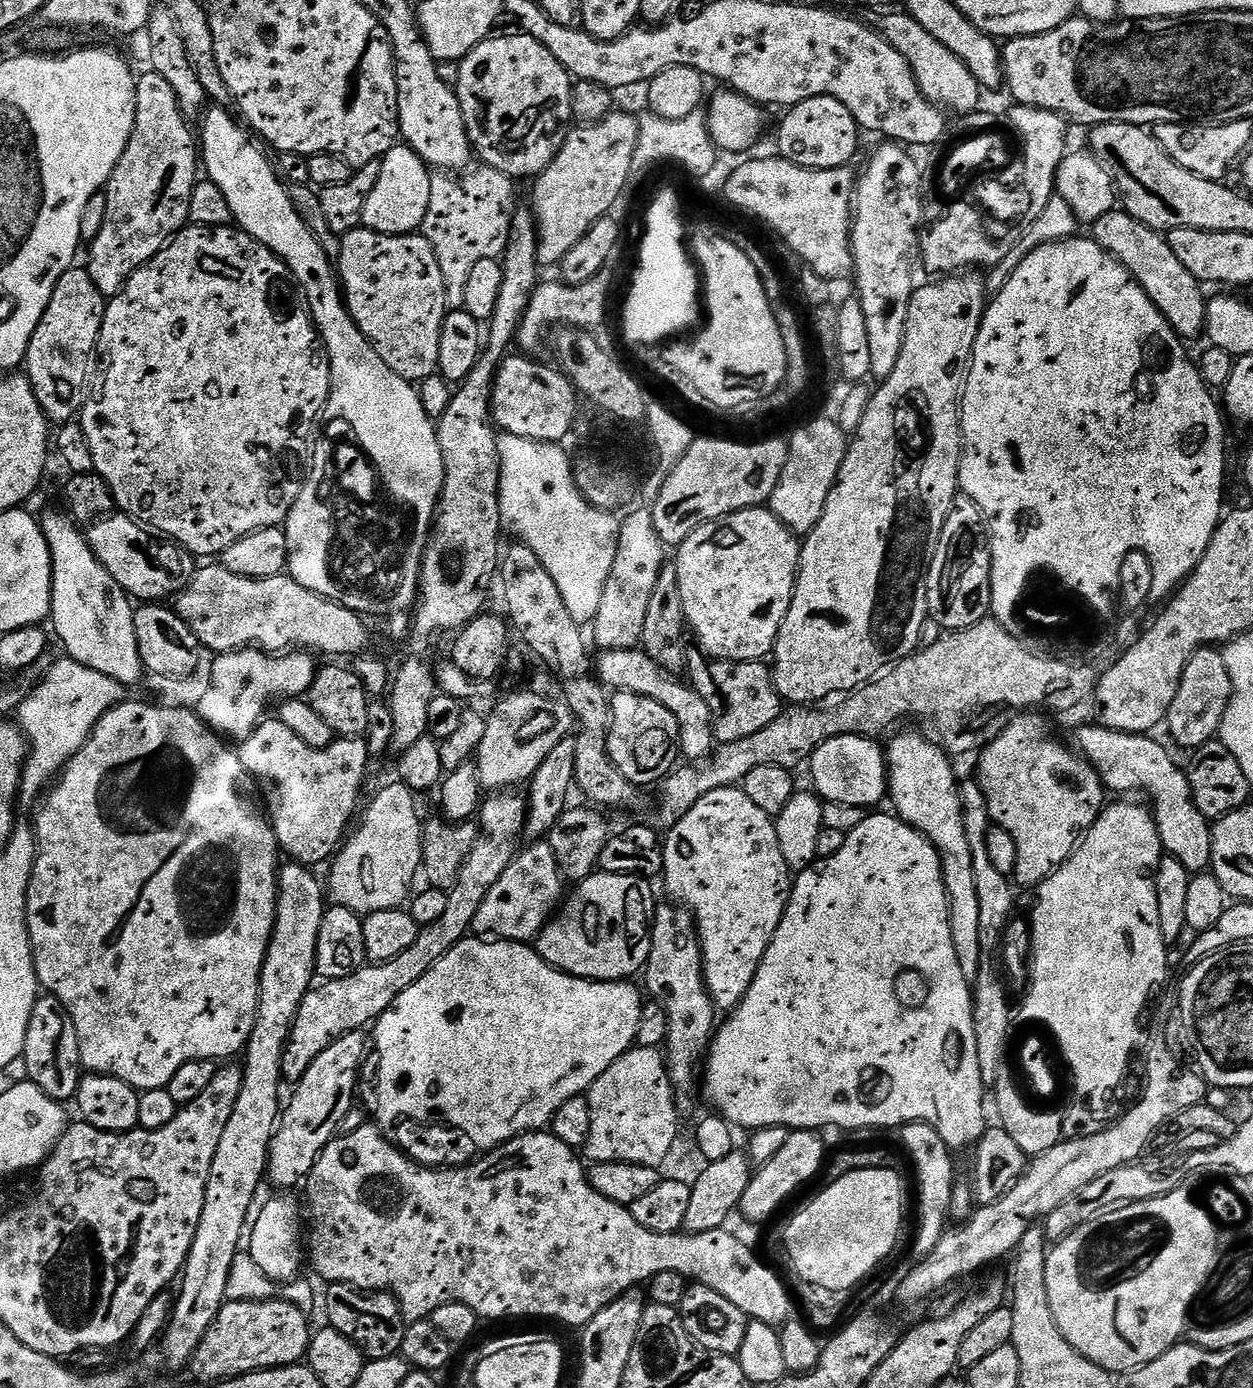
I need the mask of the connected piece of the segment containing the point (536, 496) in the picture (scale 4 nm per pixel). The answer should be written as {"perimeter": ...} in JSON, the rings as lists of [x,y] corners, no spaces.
{"perimeter":[[[507,434],[500,436],[500,522],[507,531],[509,528],[516,535],[513,537],[519,543],[530,546],[530,550],[538,554],[538,562],[542,562],[550,578],[554,578],[558,594],[562,594],[562,602],[566,602],[566,610],[570,610],[570,618],[577,620],[581,626],[588,626],[598,614],[604,583],[606,578],[610,578],[610,570],[618,554],[620,520],[611,511],[596,508],[583,496],[575,482],[573,461],[568,461],[562,449],[560,444]]]}

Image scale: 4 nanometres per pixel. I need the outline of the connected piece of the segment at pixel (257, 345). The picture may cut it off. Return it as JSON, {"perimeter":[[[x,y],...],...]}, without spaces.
{"perimeter":[[[185,226],[169,240],[149,264],[144,264],[124,283],[124,289],[107,301],[100,327],[98,357],[104,367],[100,397],[89,395],[78,423],[86,430],[90,454],[94,454],[94,472],[107,482],[115,507],[125,516],[155,530],[161,537],[180,545],[193,557],[219,557],[238,538],[263,528],[283,525],[300,493],[301,481],[284,472],[280,455],[292,443],[296,420],[309,422],[321,415],[327,404],[332,379],[328,351],[312,320],[301,293],[286,265],[266,246],[259,244],[239,227],[202,228]]]}

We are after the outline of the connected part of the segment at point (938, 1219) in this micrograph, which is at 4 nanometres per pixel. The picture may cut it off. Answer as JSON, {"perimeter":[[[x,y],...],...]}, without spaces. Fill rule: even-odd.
{"perimeter":[[[922,1120],[903,1125],[898,1135],[912,1159],[913,1166],[916,1167],[916,1188],[920,1191],[920,1229],[916,1232],[916,1252],[917,1257],[922,1258],[930,1254],[930,1250],[934,1250],[934,1246],[949,1227],[952,1192],[958,1183],[956,1168],[952,1165],[954,1152],[946,1142],[942,1142],[942,1134],[938,1134],[936,1126],[925,1124]]]}

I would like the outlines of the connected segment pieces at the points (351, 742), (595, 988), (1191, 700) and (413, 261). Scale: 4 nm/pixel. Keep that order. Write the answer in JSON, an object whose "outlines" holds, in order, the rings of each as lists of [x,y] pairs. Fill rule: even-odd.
{"outlines":[[[[265,718],[245,740],[239,741],[238,751],[242,766],[254,781],[259,795],[260,792],[264,795],[262,804],[276,835],[279,851],[289,861],[297,864],[317,866],[323,860],[331,861],[349,835],[350,825],[361,807],[360,791],[364,788],[364,775],[367,774],[370,763],[368,748],[363,739],[336,738],[324,748],[311,748],[279,718]]],[[[465,938],[458,941],[454,946],[454,950],[450,950],[450,954],[446,954],[438,962],[434,962],[434,966],[430,966],[430,970],[426,970],[426,974],[422,978],[418,978],[418,982],[414,982],[414,986],[410,986],[410,990],[402,990],[402,994],[398,994],[398,998],[394,1003],[381,1014],[380,1019],[375,1021],[374,1029],[376,1028],[376,1056],[380,1059],[380,1069],[376,1072],[376,1116],[381,1120],[381,1125],[395,1125],[401,1120],[420,1120],[428,1121],[430,1124],[443,1124],[450,1127],[457,1127],[459,1130],[466,1130],[470,1134],[470,1138],[474,1138],[474,1142],[480,1150],[491,1150],[498,1147],[500,1144],[506,1143],[508,1140],[513,1140],[516,1136],[521,1136],[527,1132],[539,1132],[547,1129],[551,1125],[554,1114],[563,1103],[570,1102],[570,1098],[582,1096],[587,1093],[592,1087],[593,1082],[597,1080],[601,1074],[609,1068],[612,1063],[617,1060],[624,1052],[636,1044],[636,1035],[640,1029],[640,1024],[644,1020],[646,1005],[644,1005],[645,997],[642,995],[641,989],[635,988],[632,982],[628,980],[583,980],[577,976],[572,976],[569,972],[560,972],[557,968],[545,962],[542,957],[537,954],[535,947],[529,946],[524,942],[514,940],[498,940],[495,938]]],[[[1219,647],[1199,648],[1182,670],[1182,682],[1166,717],[1166,729],[1180,748],[1195,750],[1217,739],[1226,706],[1232,697],[1230,670],[1226,670],[1223,651]]],[[[363,226],[340,237],[341,256],[338,261],[338,279],[344,293],[344,303],[352,321],[362,330],[370,346],[403,380],[419,382],[437,375],[440,367],[438,342],[442,342],[442,322],[449,313],[446,286],[441,267],[430,242],[423,234],[387,236]]]]}

